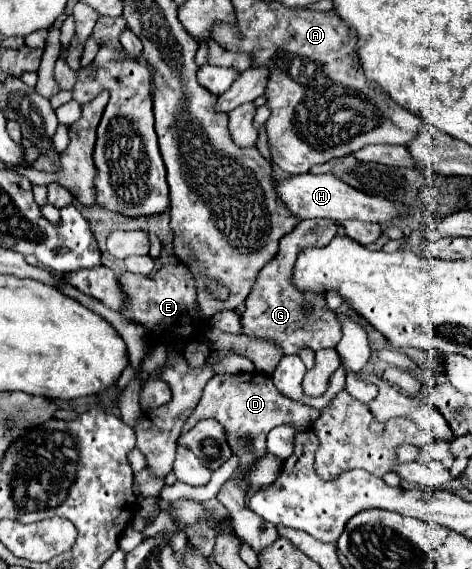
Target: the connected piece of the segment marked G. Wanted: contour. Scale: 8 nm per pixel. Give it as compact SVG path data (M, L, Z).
M302 220L302 222L298 222L298 226L292 232L288 232L280 240L278 254L260 270L254 288L252 288L250 296L246 298L246 308L242 312L242 332L244 334L256 336L256 338L270 338L270 340L278 342L282 346L284 354L296 354L298 348L302 348L302 346L308 346L312 350L336 348L336 344L342 340L342 326L340 326L336 314L326 310L324 296L322 294L312 294L308 298L308 294L300 294L292 286L292 266L296 262L296 254L304 248L310 248L310 246L326 246L336 234L338 234L338 224L332 222L332 220Z

